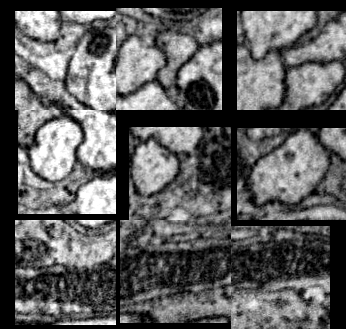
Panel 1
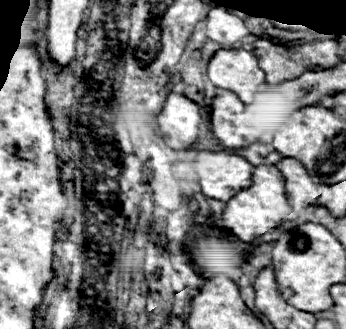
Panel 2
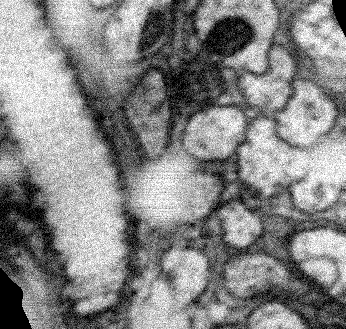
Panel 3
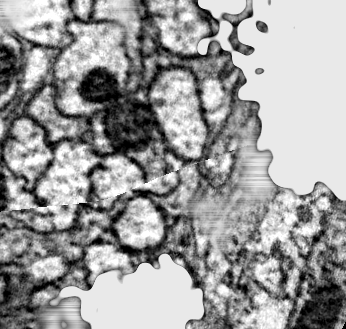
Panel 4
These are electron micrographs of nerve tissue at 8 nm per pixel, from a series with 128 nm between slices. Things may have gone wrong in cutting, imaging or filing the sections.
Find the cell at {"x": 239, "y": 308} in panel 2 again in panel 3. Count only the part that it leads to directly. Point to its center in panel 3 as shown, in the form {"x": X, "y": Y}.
{"x": 148, "y": 108}

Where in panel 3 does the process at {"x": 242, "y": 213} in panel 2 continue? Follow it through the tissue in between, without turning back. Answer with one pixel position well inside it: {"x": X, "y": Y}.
{"x": 266, "y": 164}

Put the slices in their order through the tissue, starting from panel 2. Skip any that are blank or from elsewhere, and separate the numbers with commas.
2, 1, 4, 3

